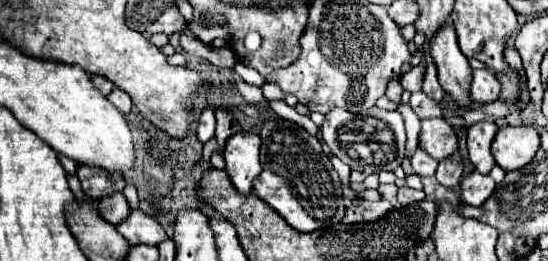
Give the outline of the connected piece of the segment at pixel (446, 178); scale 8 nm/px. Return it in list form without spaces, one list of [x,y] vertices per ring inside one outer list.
[[[455,153],[455,155],[451,155],[451,157],[443,159],[443,161],[439,161],[439,167],[437,167],[435,177],[443,185],[447,185],[447,187],[459,185],[461,175],[463,175],[463,159],[461,159],[459,153]]]

